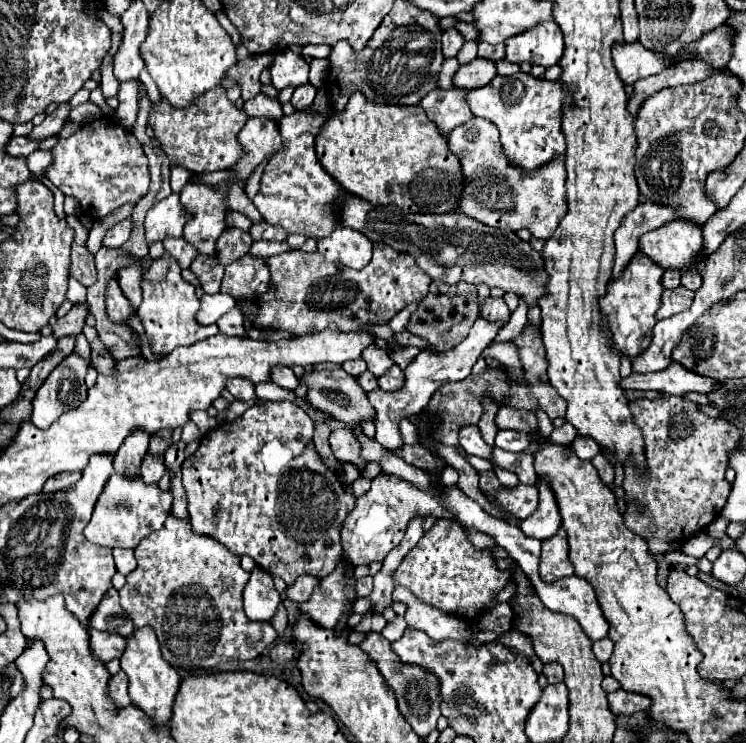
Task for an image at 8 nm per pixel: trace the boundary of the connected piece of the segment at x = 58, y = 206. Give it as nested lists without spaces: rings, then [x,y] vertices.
[[[42,177],[40,179],[44,185],[46,185],[54,195],[54,211],[56,211],[56,215],[60,217],[60,219],[66,219],[66,213],[64,213],[63,202],[64,202],[64,194],[57,187],[55,187],[52,182],[46,177]]]

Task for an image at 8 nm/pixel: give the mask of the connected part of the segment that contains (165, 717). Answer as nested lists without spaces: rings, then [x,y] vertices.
[[[152,627],[136,629],[134,635],[128,637],[128,645],[124,649],[124,655],[120,657],[120,663],[122,663],[122,671],[130,679],[128,689],[130,689],[132,703],[150,717],[154,727],[168,725],[172,719],[172,705],[180,689],[180,677],[178,677],[178,671],[166,659],[162,659],[160,643]]]

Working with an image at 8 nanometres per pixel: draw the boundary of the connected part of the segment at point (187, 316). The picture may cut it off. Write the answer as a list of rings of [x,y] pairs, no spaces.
[[[168,253],[156,259],[150,265],[150,269],[144,273],[142,291],[144,291],[144,299],[136,315],[144,325],[146,339],[154,355],[168,355],[178,345],[192,345],[196,341],[202,341],[204,337],[218,333],[218,325],[200,325],[196,321],[196,313],[200,311],[200,299],[196,297],[194,285],[182,279],[178,263]]]

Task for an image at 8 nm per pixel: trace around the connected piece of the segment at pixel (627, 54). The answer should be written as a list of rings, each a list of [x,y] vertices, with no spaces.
[[[634,41],[634,43],[616,43],[612,47],[612,59],[620,79],[628,85],[634,85],[638,79],[656,75],[686,57],[676,57],[676,61],[664,61],[662,57],[656,57],[656,53],[650,53],[650,49],[644,49],[640,41]]]

